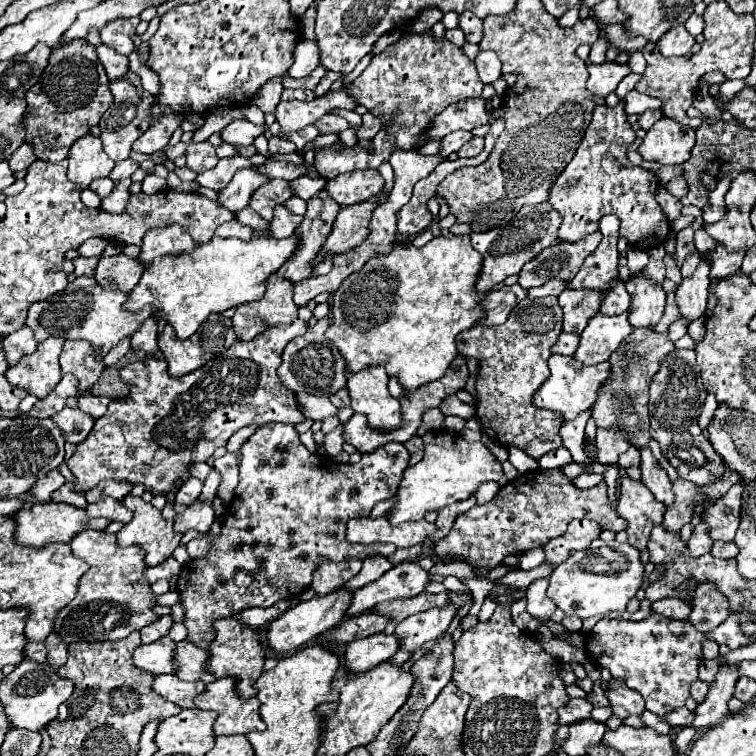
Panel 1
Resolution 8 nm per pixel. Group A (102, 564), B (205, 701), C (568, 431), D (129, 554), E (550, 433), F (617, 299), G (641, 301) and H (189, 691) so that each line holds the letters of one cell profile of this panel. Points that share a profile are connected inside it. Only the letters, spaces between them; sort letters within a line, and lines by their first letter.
A D
B
C
E
F
G
H

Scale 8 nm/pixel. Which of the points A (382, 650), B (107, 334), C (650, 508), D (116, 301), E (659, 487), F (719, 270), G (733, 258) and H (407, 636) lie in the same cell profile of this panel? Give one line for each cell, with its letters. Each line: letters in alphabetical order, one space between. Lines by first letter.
A
B D
C
E
F G
H

